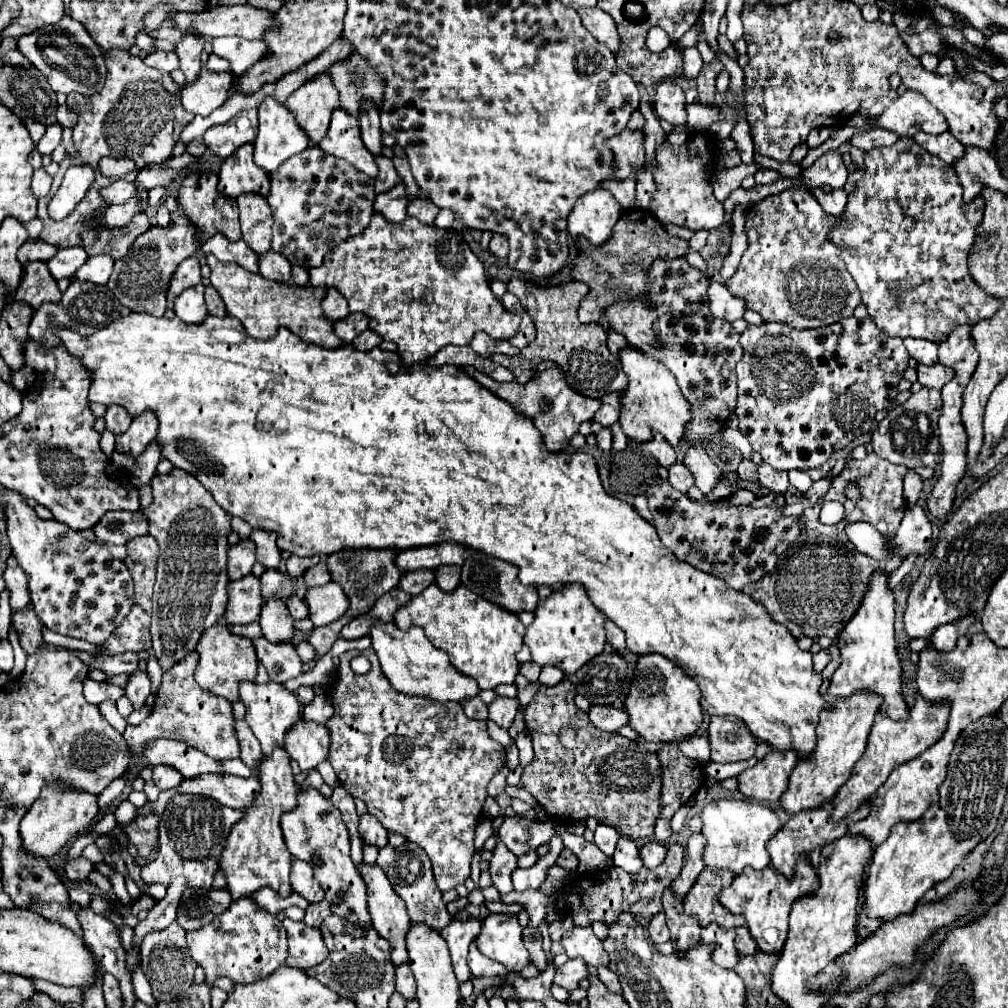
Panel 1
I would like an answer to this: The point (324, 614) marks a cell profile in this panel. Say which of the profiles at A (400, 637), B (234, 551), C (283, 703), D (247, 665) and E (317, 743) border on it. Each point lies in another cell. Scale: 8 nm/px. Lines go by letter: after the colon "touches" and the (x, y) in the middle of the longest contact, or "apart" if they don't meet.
A: apart
B: apart
C: apart
D: apart
E: apart

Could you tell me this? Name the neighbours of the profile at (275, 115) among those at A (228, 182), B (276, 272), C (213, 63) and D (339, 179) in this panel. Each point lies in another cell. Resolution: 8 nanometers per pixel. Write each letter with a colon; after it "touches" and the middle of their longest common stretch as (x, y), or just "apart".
A: touches (257, 165)
B: apart
C: apart
D: touches (287, 159)

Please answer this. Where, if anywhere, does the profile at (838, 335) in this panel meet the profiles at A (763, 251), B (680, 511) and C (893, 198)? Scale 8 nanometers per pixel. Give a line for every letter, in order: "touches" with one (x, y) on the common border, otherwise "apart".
A: touches (806, 328)
B: apart
C: touches (882, 331)

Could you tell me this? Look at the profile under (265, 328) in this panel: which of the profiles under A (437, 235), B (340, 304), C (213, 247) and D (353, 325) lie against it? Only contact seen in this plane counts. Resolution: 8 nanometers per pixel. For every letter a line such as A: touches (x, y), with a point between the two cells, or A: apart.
A: touches (318, 285)
B: touches (323, 310)
C: touches (232, 262)
D: touches (336, 335)

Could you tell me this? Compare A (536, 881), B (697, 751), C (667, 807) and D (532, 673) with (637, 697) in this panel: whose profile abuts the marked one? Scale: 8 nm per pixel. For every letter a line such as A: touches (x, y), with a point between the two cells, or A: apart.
A: apart
B: touches (687, 737)
C: touches (672, 742)
D: apart

